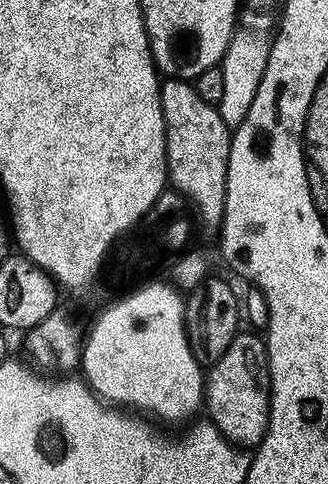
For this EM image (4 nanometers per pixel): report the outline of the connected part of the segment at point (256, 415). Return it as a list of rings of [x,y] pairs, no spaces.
[[[240,332],[229,344],[225,356],[217,360],[205,374],[205,414],[224,438],[233,446],[255,448],[267,434],[267,425],[271,415],[271,373],[267,363],[267,343],[258,333]]]

